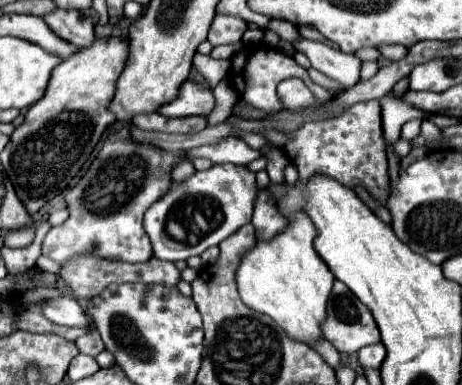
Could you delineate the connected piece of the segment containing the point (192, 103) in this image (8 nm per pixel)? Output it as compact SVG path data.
M192 81L182 83L178 99L164 105L160 109L166 117L182 117L184 113L196 113L196 115L210 115L214 109L214 95L206 85L198 85Z

